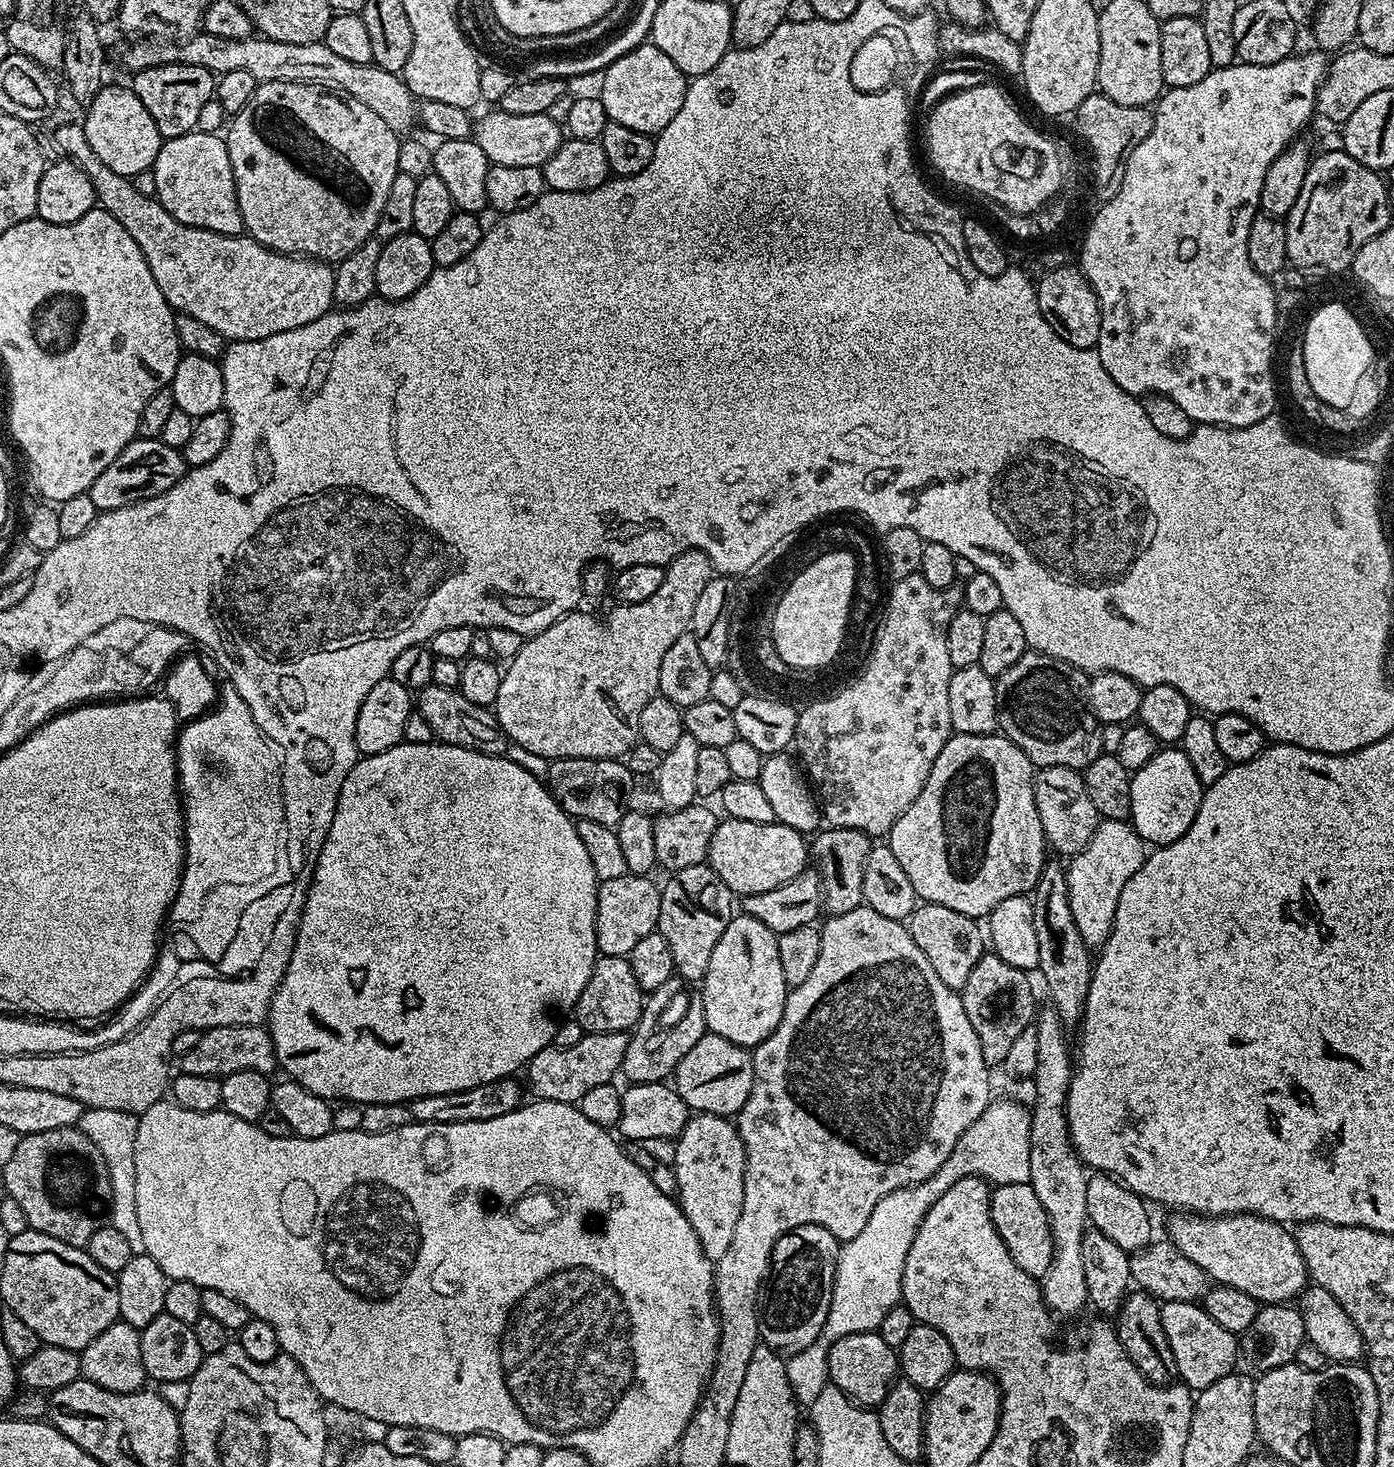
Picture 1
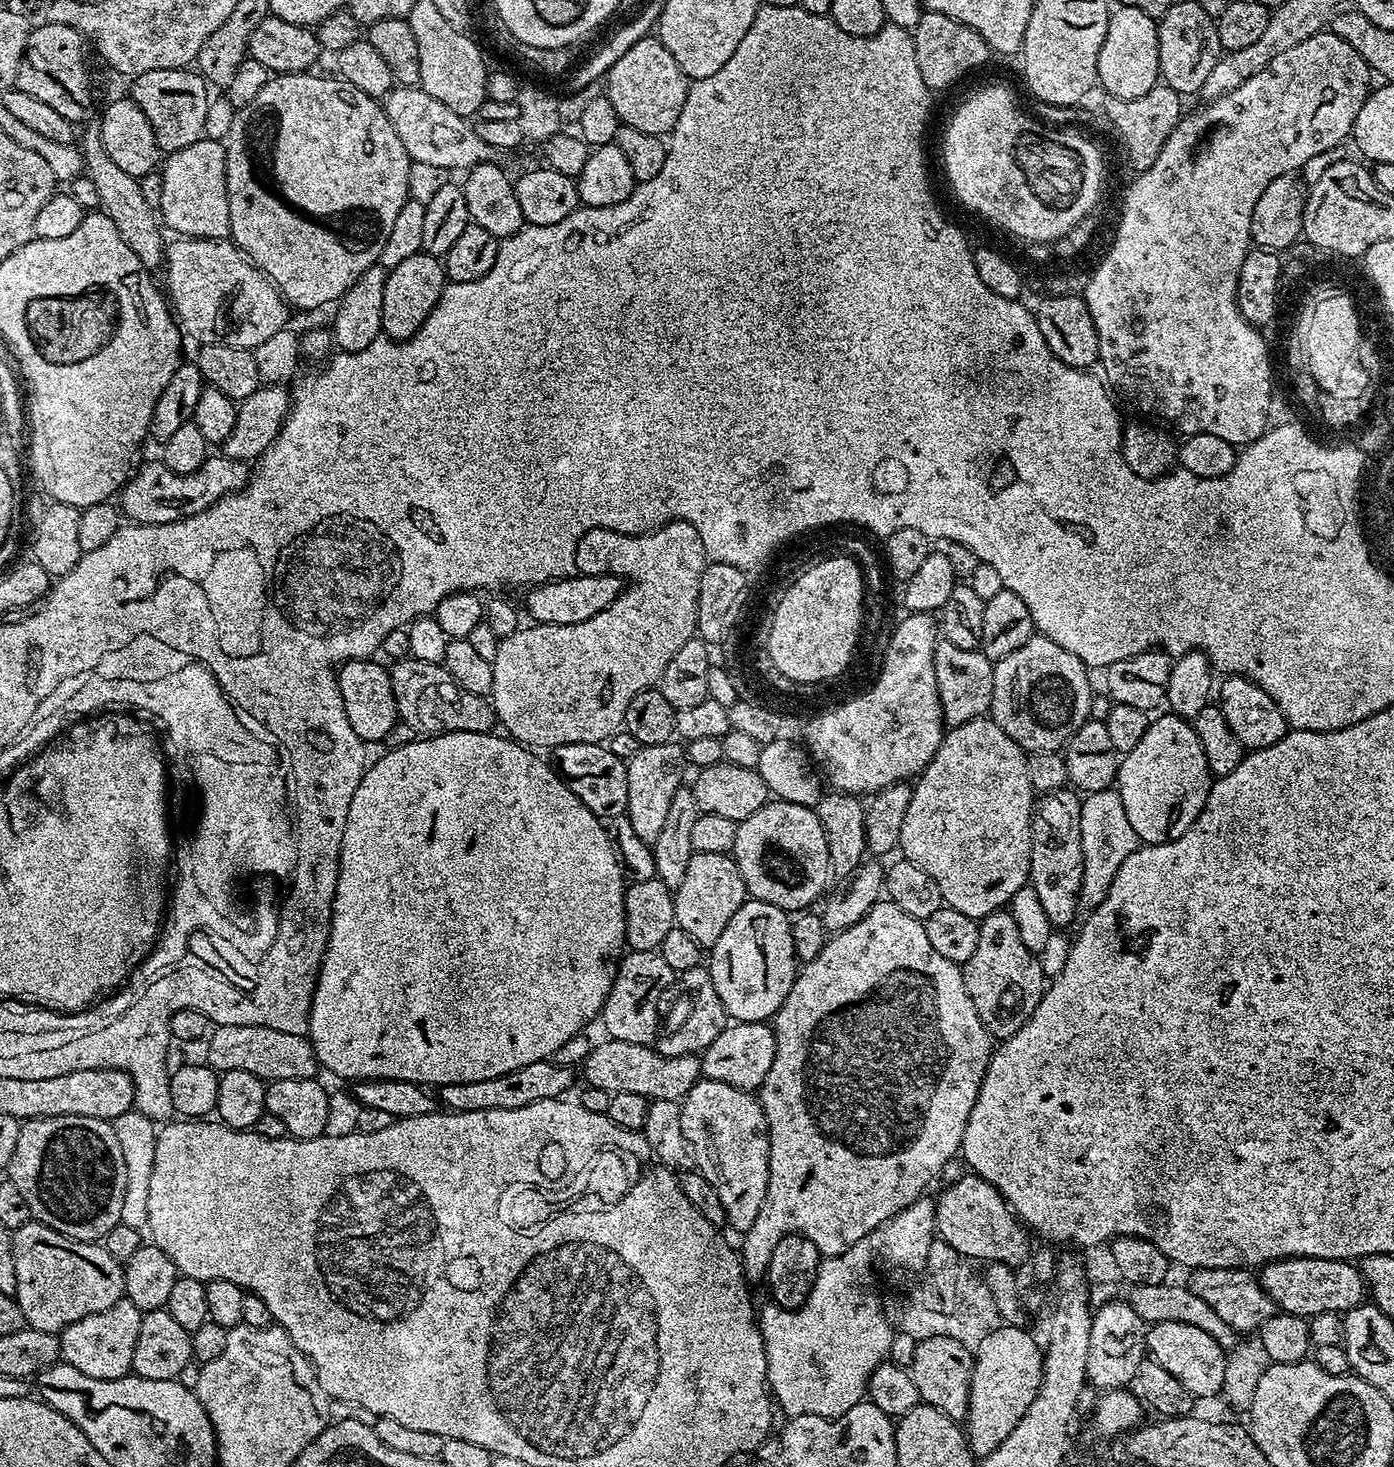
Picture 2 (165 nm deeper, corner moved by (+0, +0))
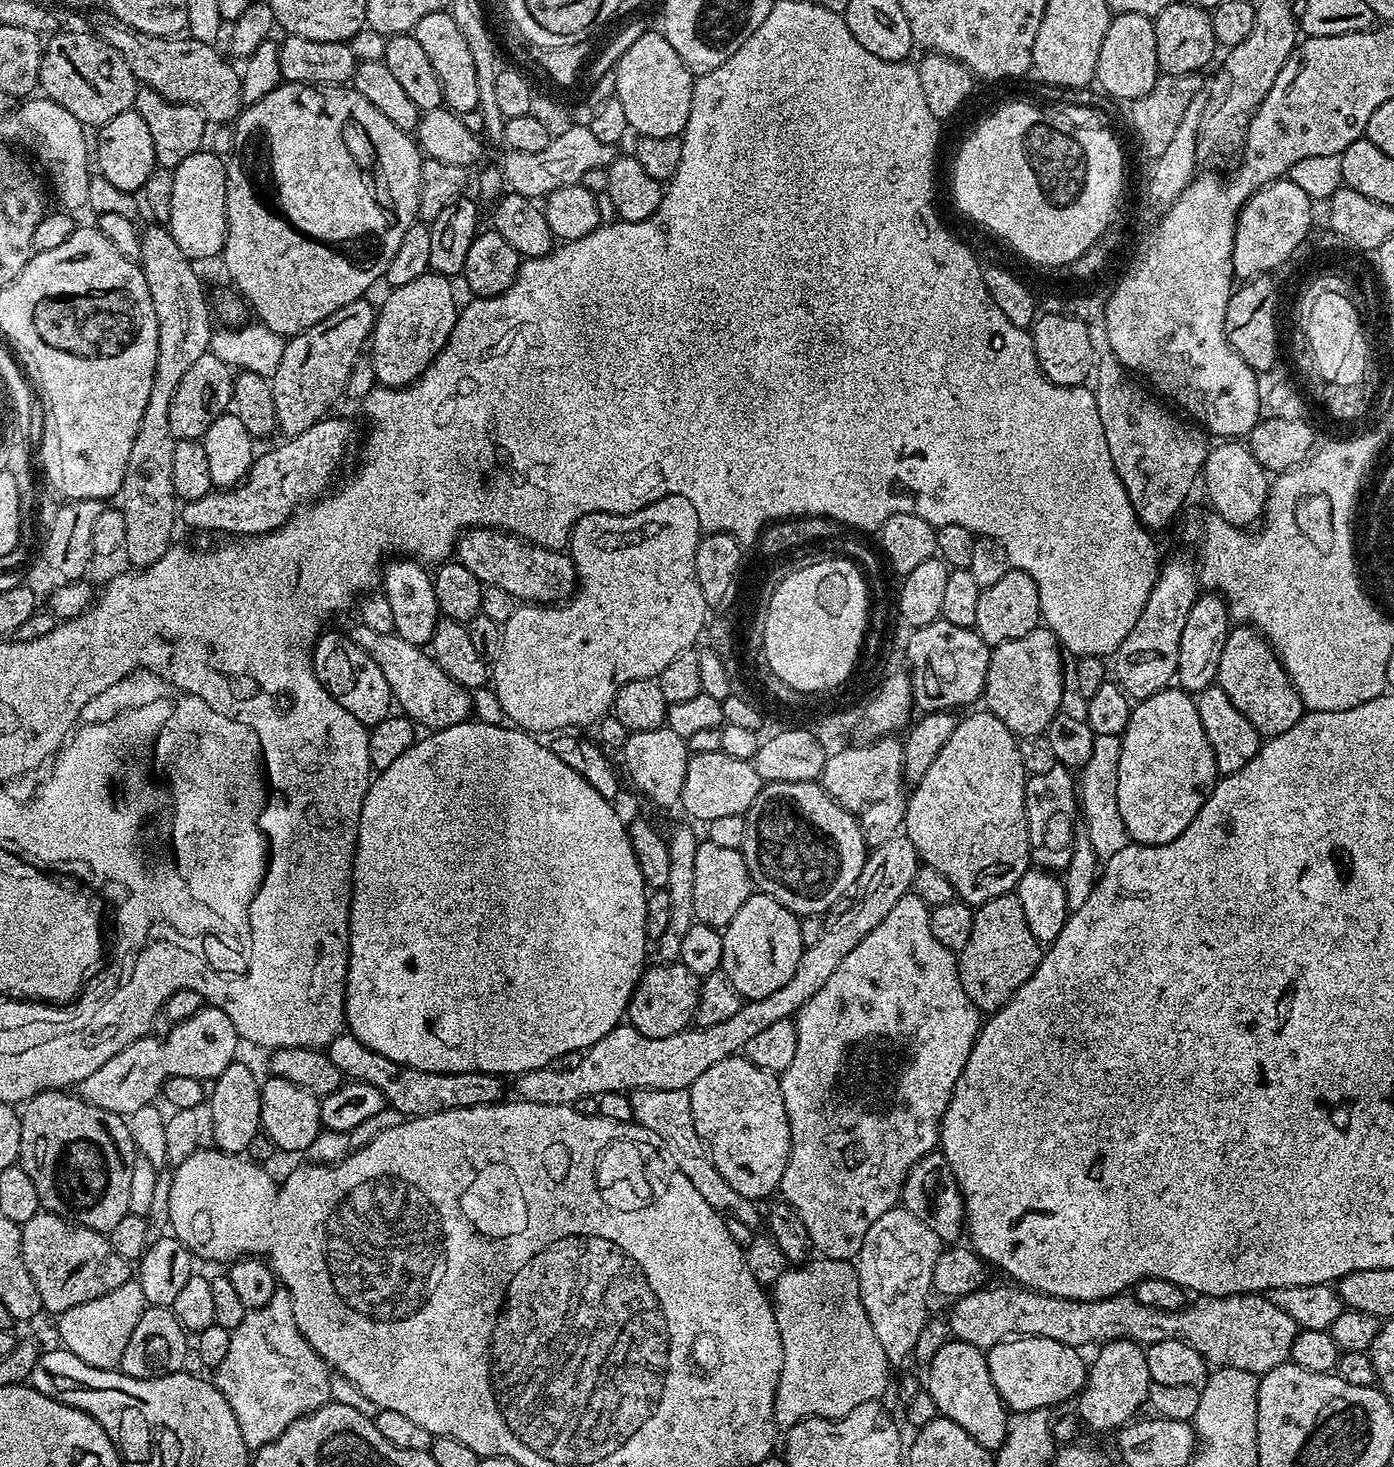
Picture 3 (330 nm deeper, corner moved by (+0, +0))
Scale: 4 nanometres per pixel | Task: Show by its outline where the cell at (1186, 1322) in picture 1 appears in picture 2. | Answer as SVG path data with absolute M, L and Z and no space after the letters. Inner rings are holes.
M1158 1322L1151 1325L1146 1332L1146 1352L1166 1374L1178 1378L1182 1386L1194 1398L1200 1396L1219 1397L1223 1393L1223 1379L1226 1373L1226 1350L1206 1330L1190 1326L1186 1322Z

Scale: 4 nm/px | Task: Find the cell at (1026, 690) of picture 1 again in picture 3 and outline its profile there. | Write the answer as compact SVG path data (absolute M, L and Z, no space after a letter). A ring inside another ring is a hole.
M1046 626L1035 628L1023 638L1011 639L991 649L982 698L987 711L994 713L1013 735L1020 738L1041 737L1060 711L1061 697L1066 689L1060 652L1059 640Z

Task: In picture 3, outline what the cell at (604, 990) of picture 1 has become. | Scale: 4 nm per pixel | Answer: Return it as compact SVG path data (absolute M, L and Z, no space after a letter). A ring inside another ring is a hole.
M656 962L653 968L645 967L628 1003L627 1023L631 1024L634 1030L638 1030L638 1034L646 1038L666 1038L685 1031L693 1023L696 1015L696 1003L700 997L700 982L701 977L694 976L690 970L686 970L684 964L679 962Z

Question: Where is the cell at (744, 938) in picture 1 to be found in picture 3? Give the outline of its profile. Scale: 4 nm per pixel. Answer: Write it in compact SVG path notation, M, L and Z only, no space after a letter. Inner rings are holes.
M763 894L752 895L742 906L742 910L734 914L727 928L723 929L722 935L724 941L720 972L745 1001L766 998L766 994L774 994L774 990L782 990L782 986L786 986L786 982L794 978L794 970L798 970L798 962L805 950L800 933L800 920L796 913L779 904L774 898Z

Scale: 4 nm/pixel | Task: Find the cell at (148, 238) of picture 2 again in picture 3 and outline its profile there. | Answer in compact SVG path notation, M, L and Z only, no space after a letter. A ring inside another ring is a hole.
M152 226L156 228L148 228L140 232L141 254L138 259L141 270L144 271L146 278L146 286L150 290L150 302L154 302L154 314L158 318L158 358L154 366L154 382L150 382L150 398L146 398L146 410L142 410L142 422L138 422L138 434L134 434L134 446L130 446L130 458L126 462L126 474L122 478L122 486L118 493L118 507L122 518L126 518L126 538L124 539L123 555L128 555L128 560L133 569L139 570L149 564L152 564L162 556L164 551L173 543L172 527L175 526L176 520L178 524L178 497L174 490L174 482L170 474L171 468L174 466L174 446L176 439L170 434L170 401L174 396L174 390L178 390L178 382L182 382L182 374L186 374L186 370L190 370L190 366L194 366L194 362L198 362L198 358L202 358L202 354L210 351L211 342L214 340L214 332L212 336L212 324L214 325L214 316L210 311L210 300L204 297L204 288L200 285L200 276L195 272L193 261L189 260L186 254L182 254L182 250L178 250L178 242L174 242L172 233L164 226Z

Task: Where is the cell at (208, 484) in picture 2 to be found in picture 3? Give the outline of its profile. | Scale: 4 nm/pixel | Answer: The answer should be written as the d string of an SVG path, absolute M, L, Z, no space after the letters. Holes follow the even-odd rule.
M332 419L319 420L301 436L293 436L284 442L288 444L280 444L261 456L259 453L253 459L252 469L244 477L242 486L213 490L202 498L187 501L182 508L183 523L185 520L190 527L202 528L206 532L245 536L262 536L281 528L294 515L294 510L329 491L328 483L348 452L352 428L344 420Z

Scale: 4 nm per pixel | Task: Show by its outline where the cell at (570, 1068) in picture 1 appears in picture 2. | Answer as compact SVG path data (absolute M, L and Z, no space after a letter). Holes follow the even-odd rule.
M551 1059L530 1062L522 1070L510 1070L510 1074L498 1074L498 1078L486 1078L486 1082L462 1082L442 1084L438 1088L438 1100L445 1109L454 1112L481 1112L482 1110L518 1110L539 1100L559 1100L572 1084L571 1067Z

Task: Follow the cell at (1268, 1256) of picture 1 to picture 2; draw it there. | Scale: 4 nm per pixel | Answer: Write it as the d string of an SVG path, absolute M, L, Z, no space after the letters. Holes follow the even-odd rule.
M1290 1256L1286 1260L1273 1260L1271 1264L1263 1265L1259 1269L1258 1279L1275 1307L1292 1316L1311 1318L1327 1312L1343 1314L1351 1308L1359 1308L1366 1300L1364 1277L1359 1267L1347 1260Z

